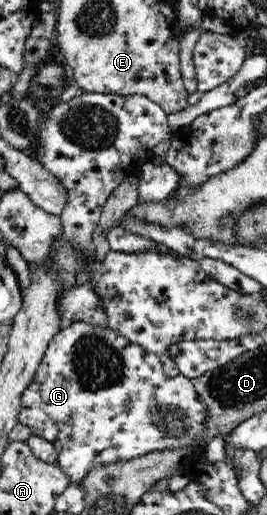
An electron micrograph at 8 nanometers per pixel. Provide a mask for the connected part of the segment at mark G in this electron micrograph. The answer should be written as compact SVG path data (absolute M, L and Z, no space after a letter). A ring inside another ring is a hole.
M75 321L75 323L62 328L46 348L32 383L23 392L21 407L18 411L18 422L30 427L31 435L40 436L46 439L47 442L54 444L54 447L58 450L57 462L58 466L62 468L62 473L67 475L72 485L78 485L82 483L85 475L89 474L90 470L97 469L98 466L109 465L112 462L129 461L129 459L140 458L141 455L146 455L146 453L166 448L183 448L187 450L187 453L194 453L196 450L205 449L208 441L210 441L209 436L205 435L206 416L206 405L202 404L201 397L198 396L197 388L194 387L192 380L182 374L176 377L166 376L162 360L157 353L148 351L145 347L138 344L132 345L132 342L129 343L123 336L110 331L106 326Z

